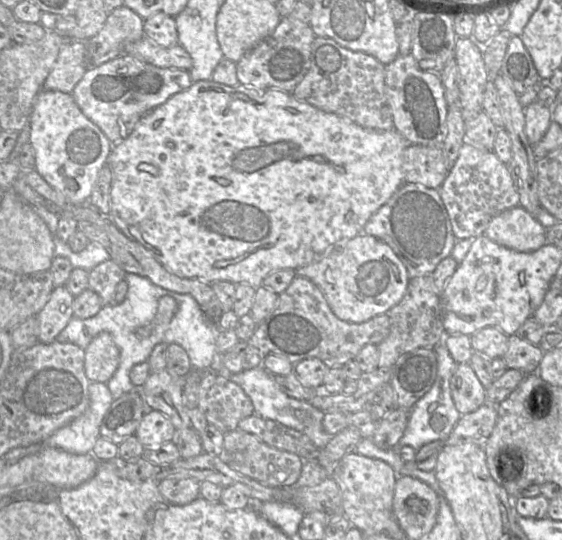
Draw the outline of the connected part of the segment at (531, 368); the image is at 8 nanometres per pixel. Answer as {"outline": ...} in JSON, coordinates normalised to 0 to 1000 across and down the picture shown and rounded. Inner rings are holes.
{"outline":[[[920,620],[904,622],[904,646],[893,661],[906,683],[920,683],[932,693],[956,691],[968,650],[940,635]]]}

